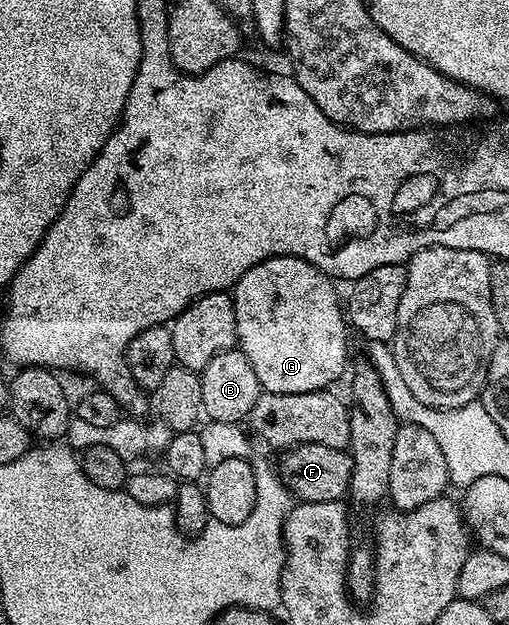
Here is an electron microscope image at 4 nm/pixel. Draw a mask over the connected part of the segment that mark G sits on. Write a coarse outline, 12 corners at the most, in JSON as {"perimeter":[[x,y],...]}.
{"perimeter":[[301,257],[236,281],[237,347],[263,391],[348,370],[336,284]]}

